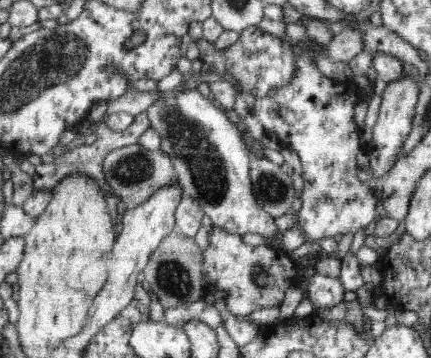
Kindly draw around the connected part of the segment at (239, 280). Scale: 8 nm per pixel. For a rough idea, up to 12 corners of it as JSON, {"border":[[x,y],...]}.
{"border":[[215,225],[201,251],[236,318],[280,307],[299,281],[288,252]]}

